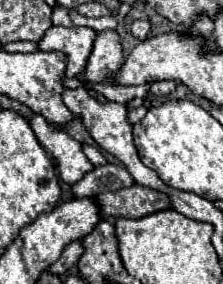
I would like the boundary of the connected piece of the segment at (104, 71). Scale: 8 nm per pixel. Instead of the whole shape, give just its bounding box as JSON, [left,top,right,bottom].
[85,29,123,83]

